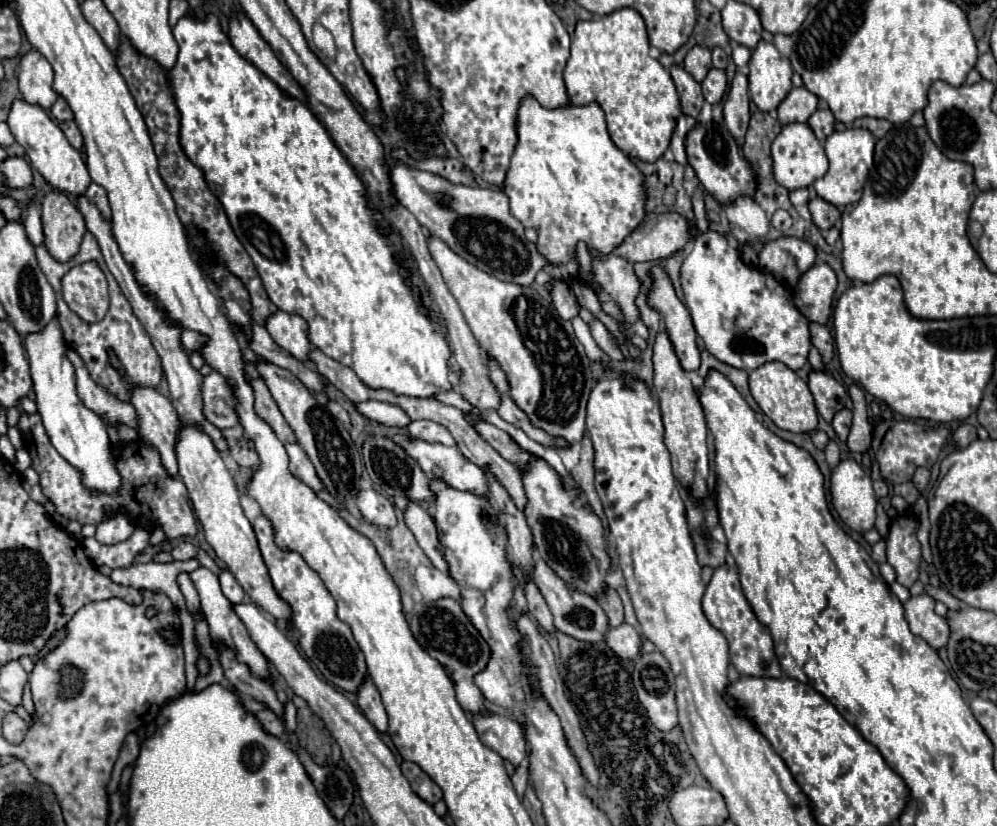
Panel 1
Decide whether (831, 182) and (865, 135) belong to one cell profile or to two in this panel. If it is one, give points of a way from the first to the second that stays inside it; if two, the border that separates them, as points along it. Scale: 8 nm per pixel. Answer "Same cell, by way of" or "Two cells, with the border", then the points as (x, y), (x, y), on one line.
Same cell, by way of (843, 172), (852, 151)

